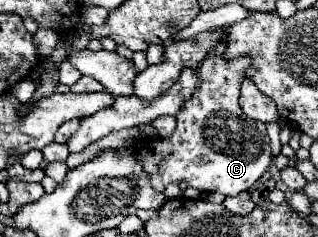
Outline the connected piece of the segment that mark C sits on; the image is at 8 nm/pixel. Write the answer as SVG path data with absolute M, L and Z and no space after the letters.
M251 57L205 59L201 65L201 89L181 107L177 127L167 139L151 139L137 143L137 157L151 175L151 185L159 191L169 183L187 181L201 193L219 191L223 195L239 195L247 191L271 165L271 145L261 121L245 117L237 99L241 83L247 79Z

